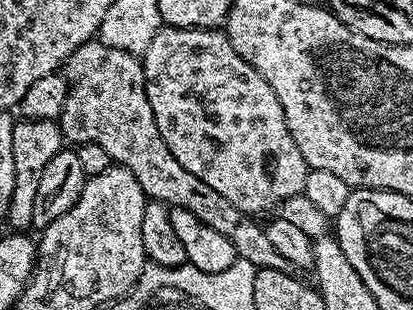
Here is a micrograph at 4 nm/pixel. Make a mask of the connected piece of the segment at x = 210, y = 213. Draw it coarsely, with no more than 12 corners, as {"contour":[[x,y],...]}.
{"contour":[[136,55],[68,56],[57,121],[148,199],[185,208],[258,269],[292,273],[266,229],[165,148]]}

